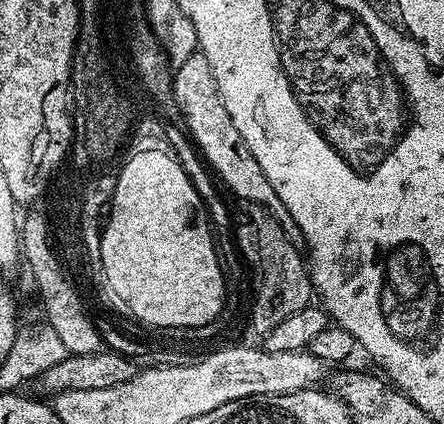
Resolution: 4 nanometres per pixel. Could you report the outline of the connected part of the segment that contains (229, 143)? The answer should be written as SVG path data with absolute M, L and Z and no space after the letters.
M194 53L190 60L175 67L172 91L179 117L184 117L184 122L188 125L187 137L194 143L201 159L210 167L211 173L221 183L224 181L238 197L245 198L245 203L266 207L288 235L295 235L296 225L290 212L286 212L286 204L278 200L274 188L270 188L270 180L266 180L262 168L258 168L258 160L254 160L242 136L238 136L238 128L234 128L234 120L230 120L230 112L226 112L226 104L222 104L222 96L214 84L214 72L210 72L210 64L204 54Z

